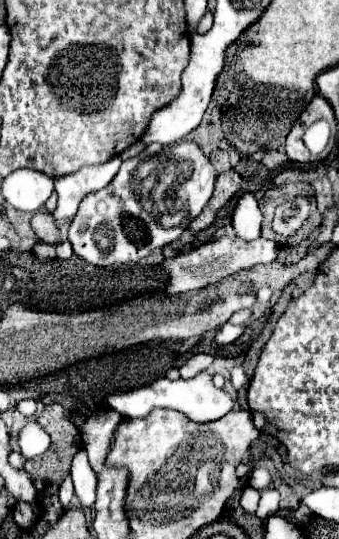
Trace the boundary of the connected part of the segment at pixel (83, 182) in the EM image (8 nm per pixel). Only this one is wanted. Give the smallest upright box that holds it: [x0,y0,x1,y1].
[52,157,122,221]

